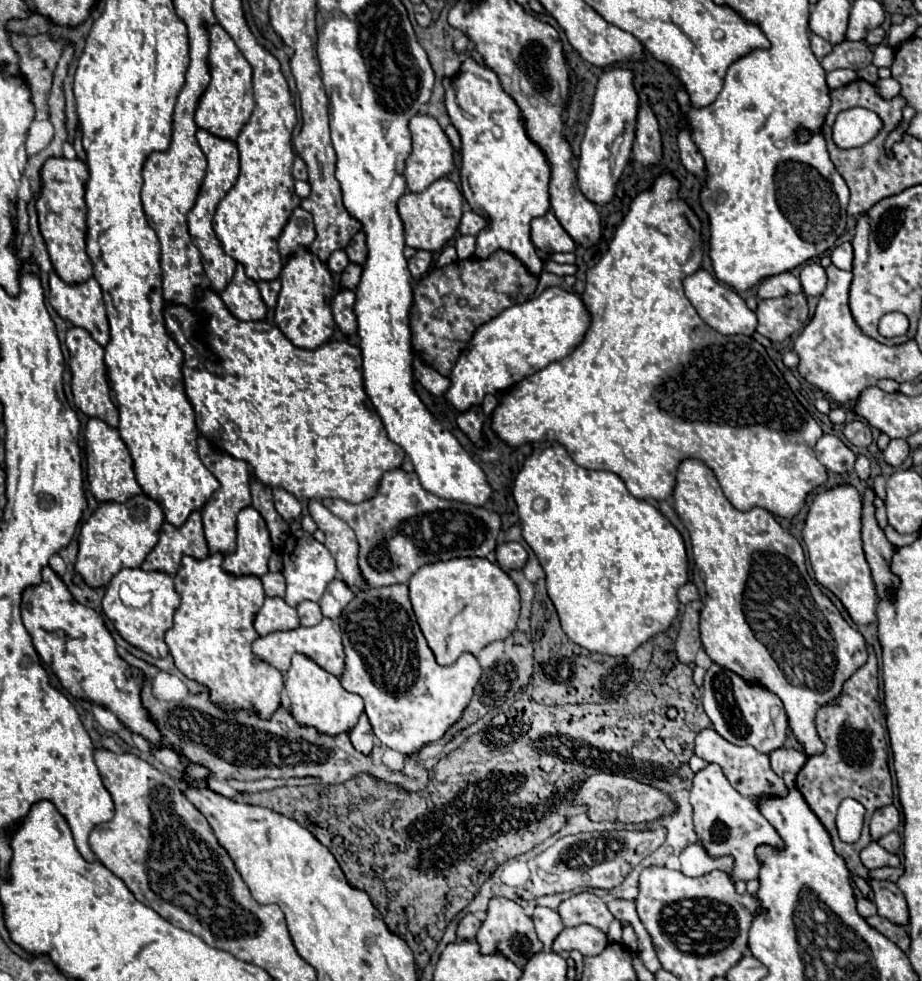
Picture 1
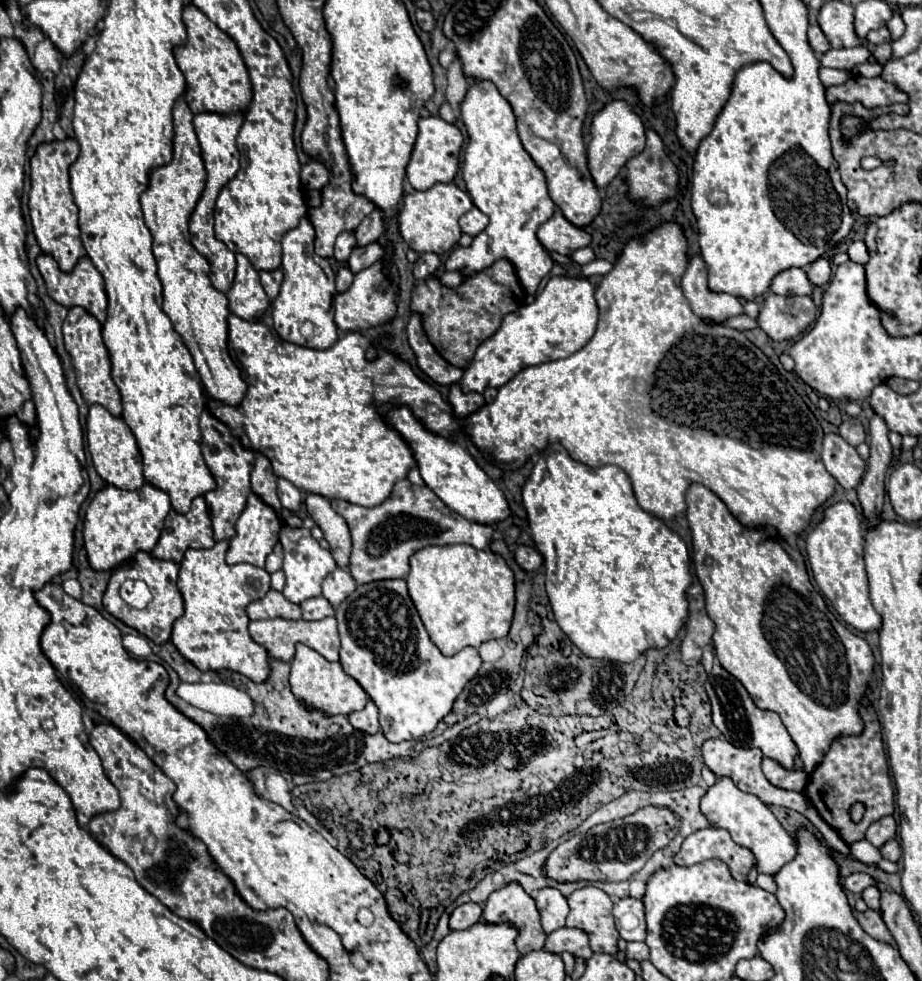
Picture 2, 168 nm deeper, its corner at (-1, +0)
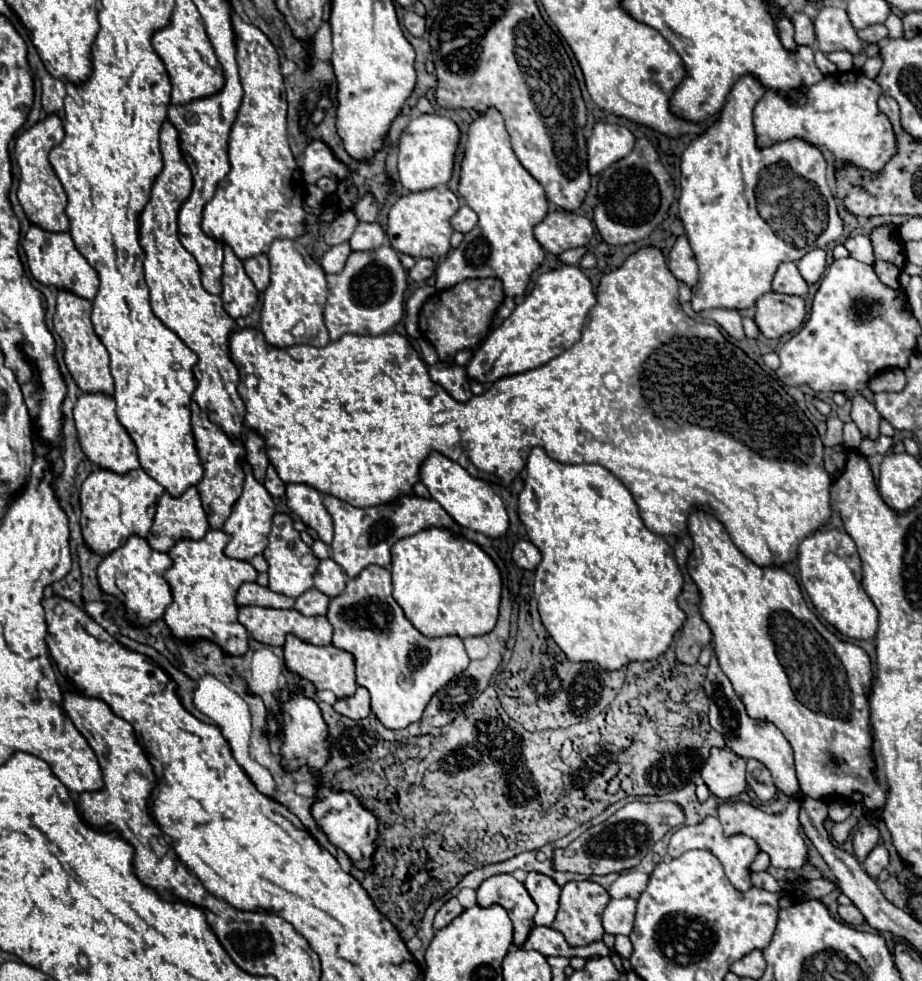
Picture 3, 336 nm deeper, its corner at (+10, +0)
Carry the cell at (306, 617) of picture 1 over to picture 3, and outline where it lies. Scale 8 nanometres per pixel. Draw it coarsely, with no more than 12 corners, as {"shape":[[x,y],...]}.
{"shape":[[312,587],[296,599],[304,615],[326,615],[330,597]]}

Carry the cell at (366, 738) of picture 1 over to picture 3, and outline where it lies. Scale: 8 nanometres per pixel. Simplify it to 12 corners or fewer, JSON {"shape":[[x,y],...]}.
{"shape":[[358,687],[338,699],[334,709],[350,719],[370,713],[370,693]]}

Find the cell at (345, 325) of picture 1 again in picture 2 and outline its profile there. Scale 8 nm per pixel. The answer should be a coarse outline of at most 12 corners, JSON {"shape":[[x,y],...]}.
{"shape":[[347,267],[337,273],[337,293],[345,293],[353,283]]}

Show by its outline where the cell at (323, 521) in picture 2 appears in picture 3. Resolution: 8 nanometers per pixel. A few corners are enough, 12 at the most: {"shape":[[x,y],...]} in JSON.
{"shape":[[286,485],[286,505],[324,543],[334,535],[320,491]]}

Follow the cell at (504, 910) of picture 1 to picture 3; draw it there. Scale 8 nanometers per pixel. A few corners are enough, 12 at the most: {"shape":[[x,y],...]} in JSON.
{"shape":[[492,875],[478,903],[512,911],[514,945],[534,927],[536,903],[512,875]]}

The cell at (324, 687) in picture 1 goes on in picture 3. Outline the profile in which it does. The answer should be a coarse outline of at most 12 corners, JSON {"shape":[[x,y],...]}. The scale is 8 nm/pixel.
{"shape":[[290,633],[284,659],[292,673],[338,699],[354,695],[354,657]]}

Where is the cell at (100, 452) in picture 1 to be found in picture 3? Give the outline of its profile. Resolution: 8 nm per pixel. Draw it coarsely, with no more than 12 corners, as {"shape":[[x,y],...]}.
{"shape":[[82,393],[78,441],[98,467],[138,469],[114,397]]}

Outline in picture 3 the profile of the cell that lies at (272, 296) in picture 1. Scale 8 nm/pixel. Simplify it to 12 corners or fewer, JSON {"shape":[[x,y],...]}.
{"shape":[[266,253],[246,259],[244,269],[258,291],[270,283]]}

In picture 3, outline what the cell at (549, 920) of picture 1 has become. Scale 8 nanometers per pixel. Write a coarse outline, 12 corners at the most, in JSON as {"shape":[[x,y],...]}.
{"shape":[[544,873],[524,881],[538,911],[534,925],[550,927],[558,911],[560,887]]}

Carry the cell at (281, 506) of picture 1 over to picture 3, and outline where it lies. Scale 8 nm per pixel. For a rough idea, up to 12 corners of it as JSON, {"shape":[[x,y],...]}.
{"shape":[[272,465],[266,469],[264,487],[272,497],[286,493],[284,481]]}

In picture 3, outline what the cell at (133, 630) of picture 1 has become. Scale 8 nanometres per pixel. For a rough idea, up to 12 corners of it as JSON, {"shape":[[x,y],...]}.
{"shape":[[146,539],[104,555],[98,581],[126,605],[134,625],[150,625],[170,605],[166,553]]}

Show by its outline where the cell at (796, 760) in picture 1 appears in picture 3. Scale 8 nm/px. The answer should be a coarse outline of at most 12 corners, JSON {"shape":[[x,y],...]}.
{"shape":[[756,759],[746,761],[746,783],[760,801],[776,787],[770,771]]}

